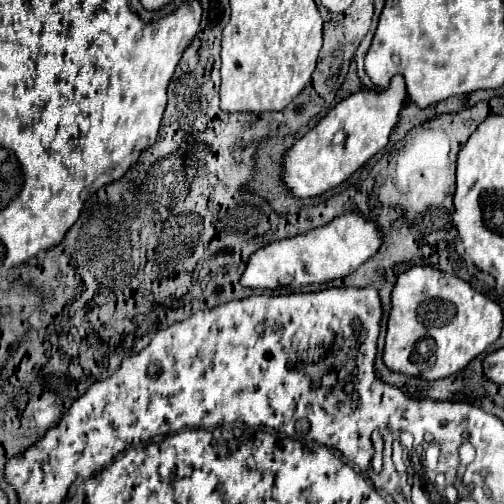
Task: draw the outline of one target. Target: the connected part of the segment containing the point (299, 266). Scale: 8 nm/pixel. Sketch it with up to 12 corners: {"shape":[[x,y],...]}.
{"shape":[[348,212],[270,242],[240,286],[276,290],[352,274],[380,230]]}

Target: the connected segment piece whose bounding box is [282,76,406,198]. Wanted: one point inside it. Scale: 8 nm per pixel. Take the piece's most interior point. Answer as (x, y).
(314, 165)

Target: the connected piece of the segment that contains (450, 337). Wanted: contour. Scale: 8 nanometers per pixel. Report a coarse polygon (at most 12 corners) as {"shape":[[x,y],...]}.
{"shape":[[454,274],[396,278],[382,360],[446,378],[502,332]]}

